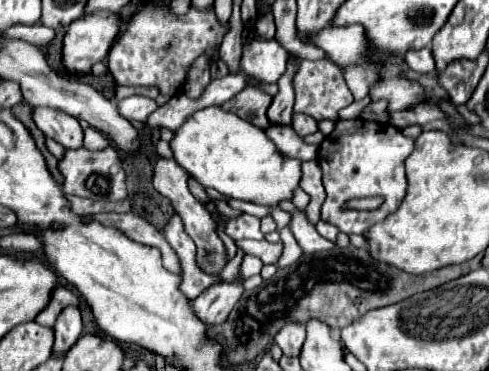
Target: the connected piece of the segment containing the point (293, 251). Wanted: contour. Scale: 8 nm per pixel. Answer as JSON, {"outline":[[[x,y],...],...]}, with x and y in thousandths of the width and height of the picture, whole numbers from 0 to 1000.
{"outline":[[[589,615],[569,620],[569,625],[573,625],[573,647],[577,647],[577,658],[581,658],[581,679],[577,679],[573,701],[569,701],[569,717],[581,722],[581,717],[601,712],[601,701],[609,701],[609,695],[618,690],[618,674],[613,674],[609,652],[601,647],[601,636],[597,636],[597,625],[593,625]]]}

